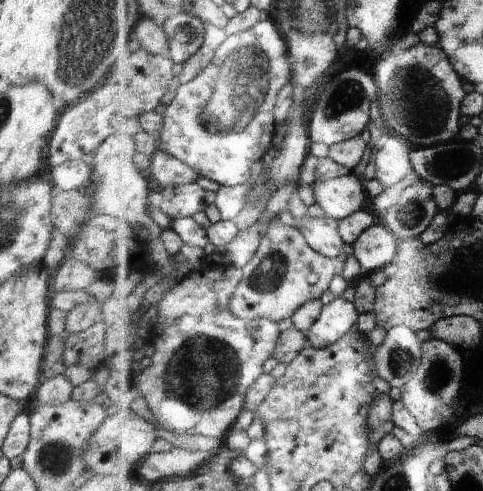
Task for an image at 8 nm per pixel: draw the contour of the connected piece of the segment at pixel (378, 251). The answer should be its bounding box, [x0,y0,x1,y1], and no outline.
[354,224,399,275]

